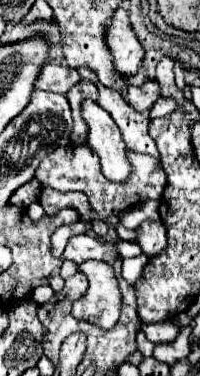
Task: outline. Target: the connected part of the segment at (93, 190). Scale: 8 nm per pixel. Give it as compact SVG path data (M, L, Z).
M75 143L75 145L63 145L57 147L51 155L47 155L41 165L35 171L35 179L43 187L51 187L55 191L81 191L89 197L89 205L93 207L95 213L101 217L119 217L125 209L135 207L147 199L161 199L161 193L167 183L167 175L161 169L161 161L151 157L151 155L141 155L127 149L127 158L132 166L132 173L125 183L111 183L103 177L97 153L85 145L85 143Z

